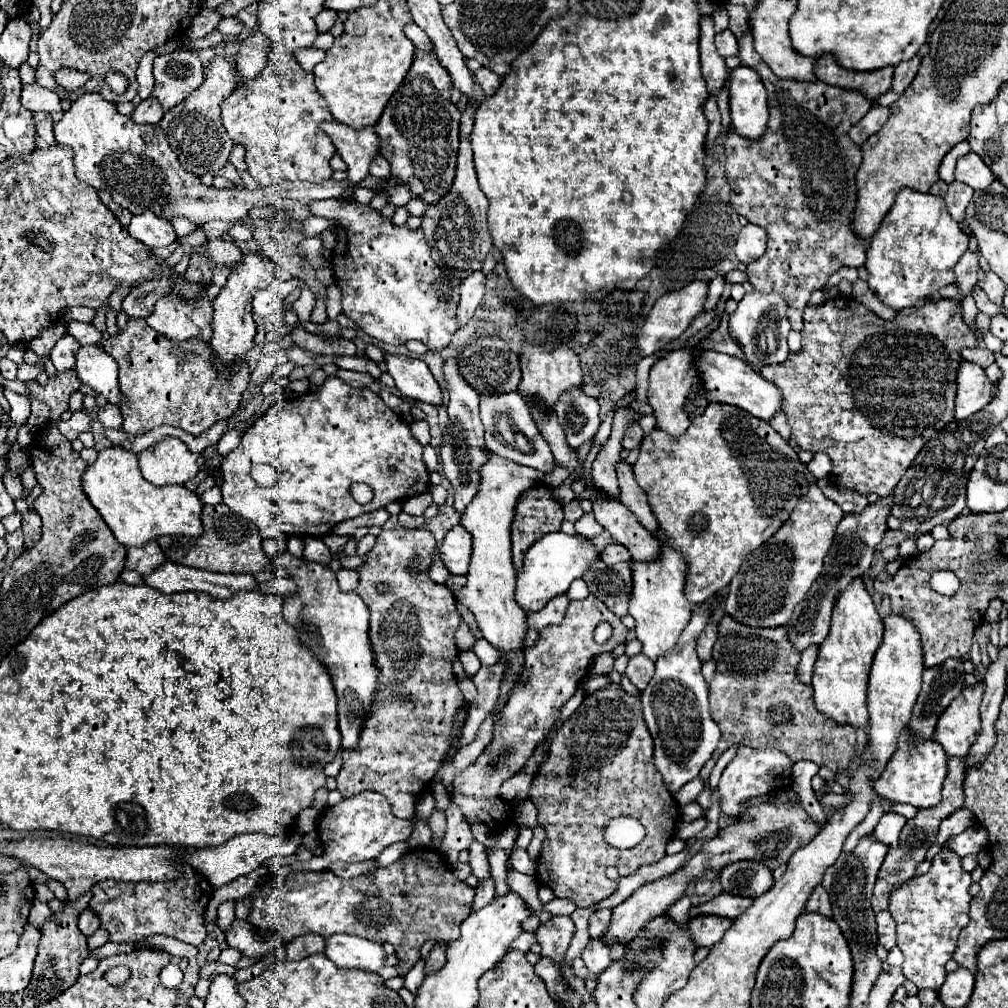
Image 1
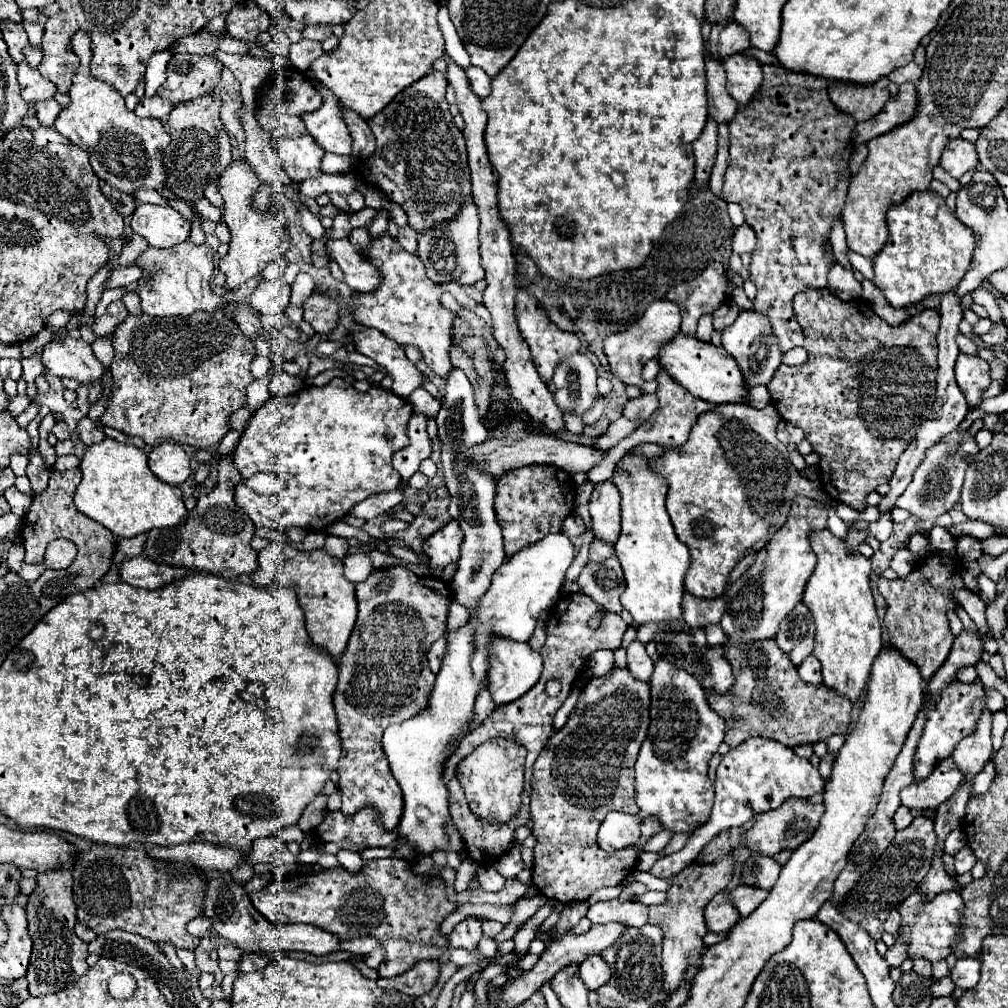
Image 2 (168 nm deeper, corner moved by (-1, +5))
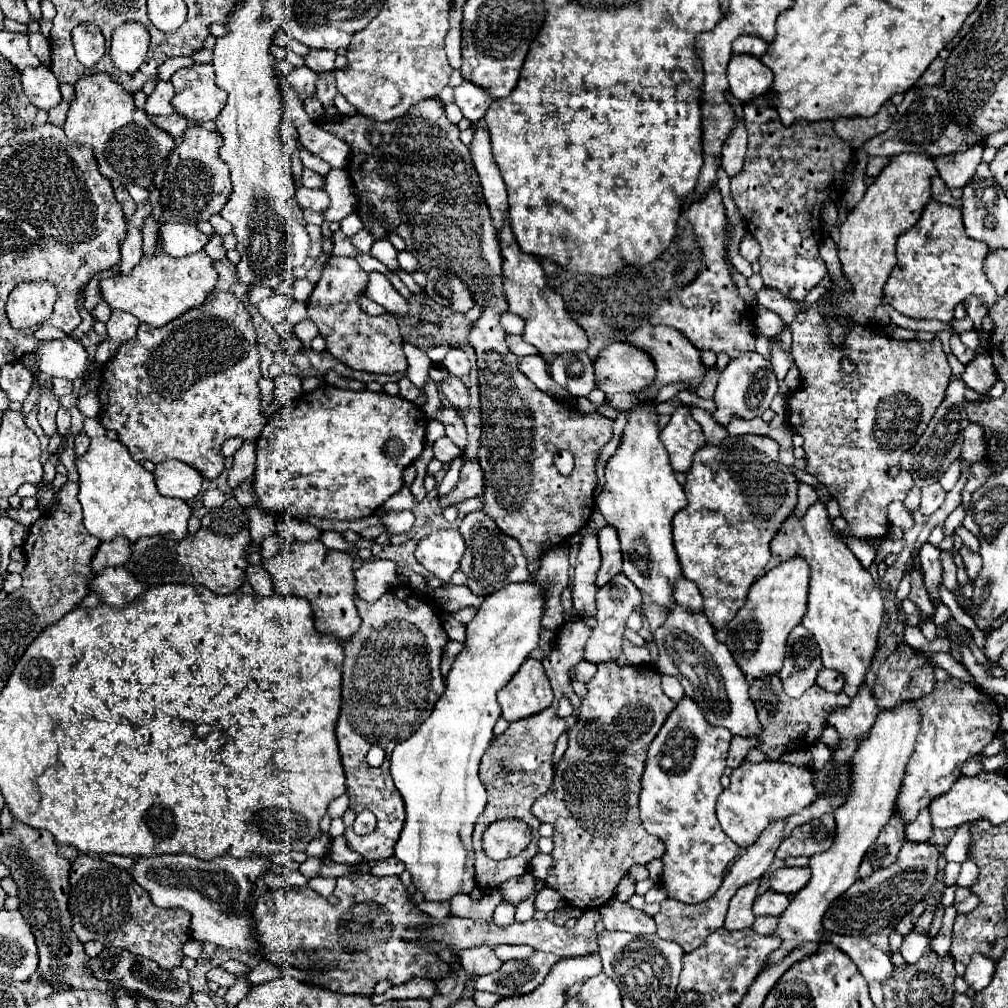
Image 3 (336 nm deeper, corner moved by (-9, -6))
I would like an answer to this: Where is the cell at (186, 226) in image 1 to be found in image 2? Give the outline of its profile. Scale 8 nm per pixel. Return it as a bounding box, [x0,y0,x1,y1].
[135,189,167,205]

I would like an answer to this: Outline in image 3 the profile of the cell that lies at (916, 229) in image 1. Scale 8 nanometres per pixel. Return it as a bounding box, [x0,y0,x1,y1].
[883,200,999,322]

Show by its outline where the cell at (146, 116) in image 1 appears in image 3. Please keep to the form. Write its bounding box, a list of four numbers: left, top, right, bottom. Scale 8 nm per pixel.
[149,114,189,140]

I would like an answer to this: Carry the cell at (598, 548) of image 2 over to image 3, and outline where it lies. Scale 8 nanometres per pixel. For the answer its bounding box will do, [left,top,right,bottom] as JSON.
[573,526,601,616]

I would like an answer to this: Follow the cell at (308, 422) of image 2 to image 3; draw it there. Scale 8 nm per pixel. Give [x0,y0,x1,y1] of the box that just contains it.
[253,388,425,522]

